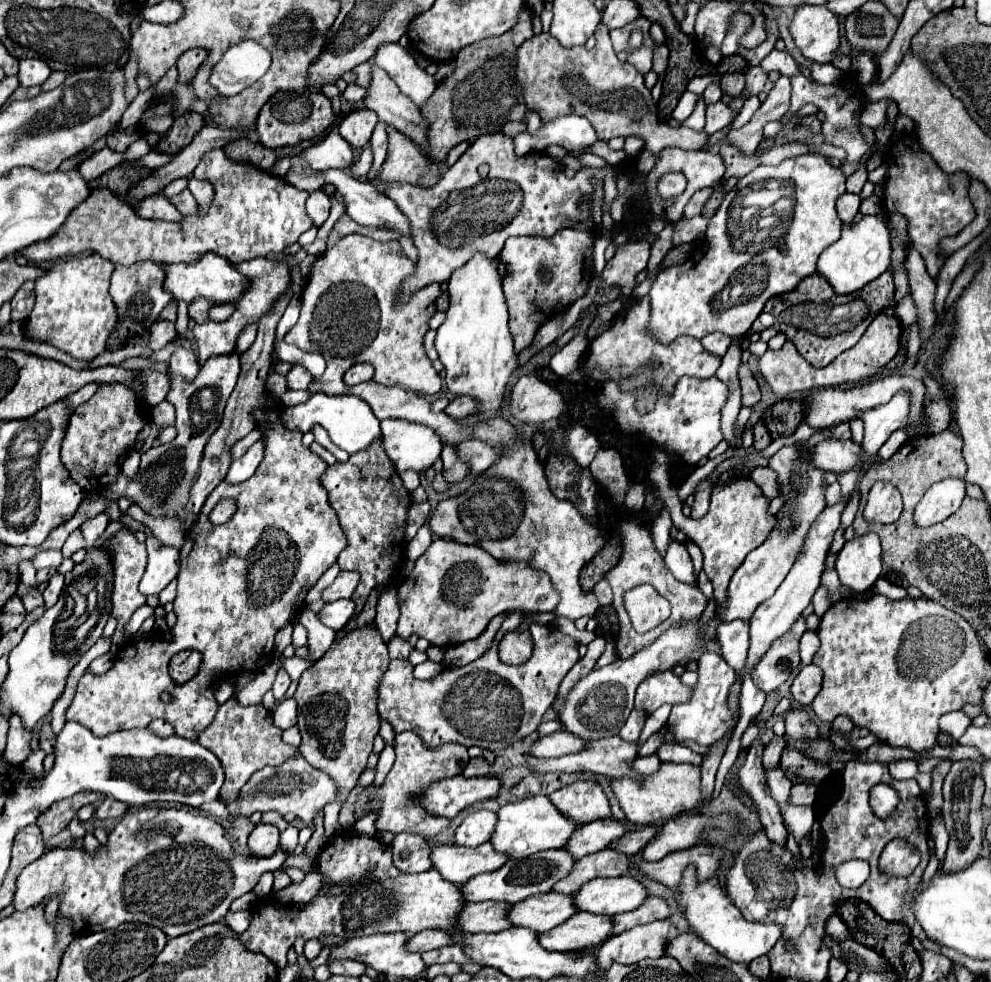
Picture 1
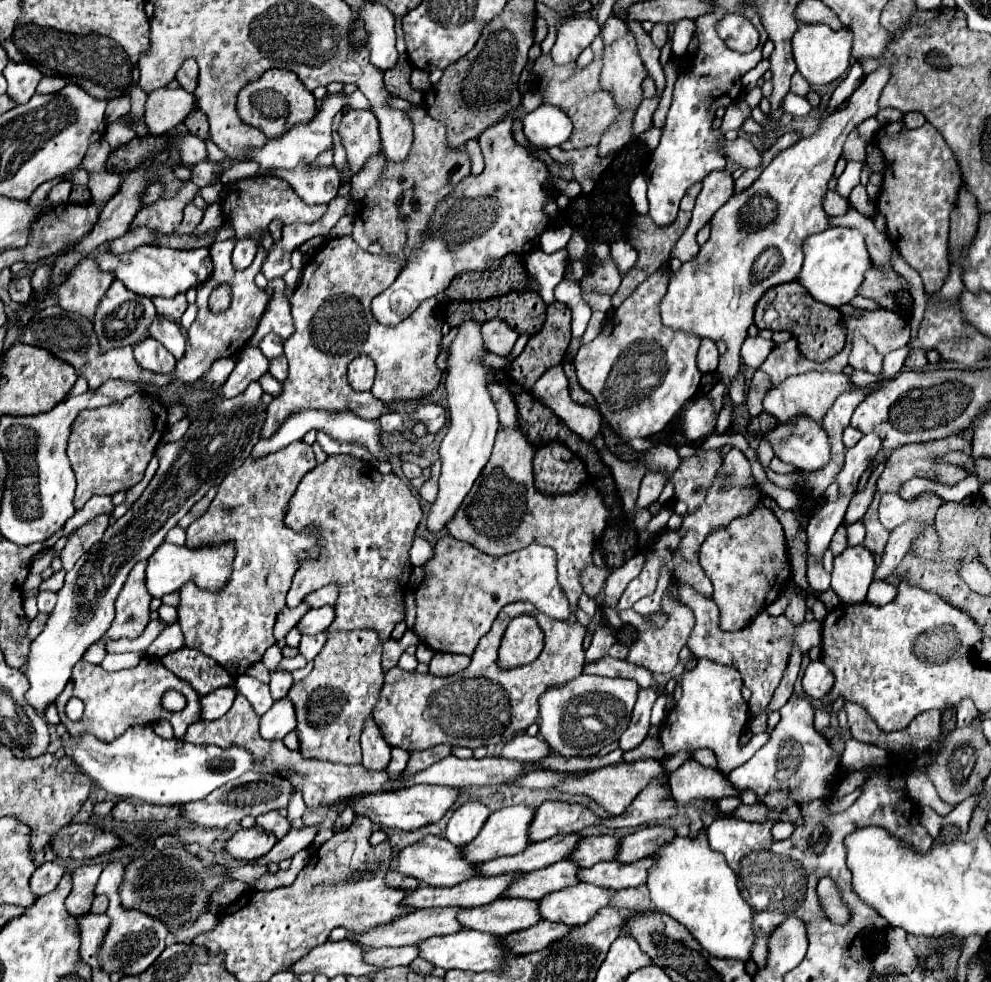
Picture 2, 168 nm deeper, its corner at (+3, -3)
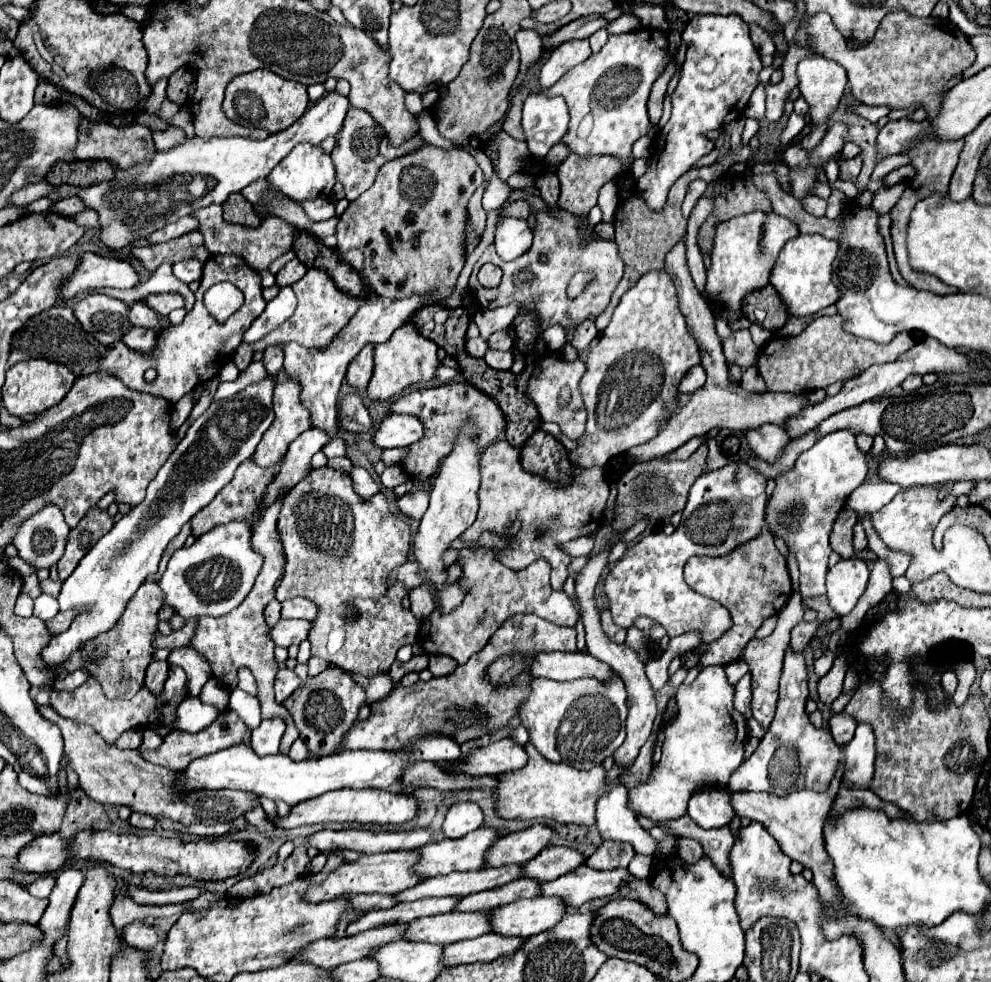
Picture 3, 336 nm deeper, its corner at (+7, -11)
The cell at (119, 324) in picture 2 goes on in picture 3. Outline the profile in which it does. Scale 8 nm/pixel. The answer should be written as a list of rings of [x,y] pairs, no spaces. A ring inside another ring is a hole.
[[[105,294],[87,296],[79,304],[75,304],[73,310],[83,328],[105,346],[119,342],[131,328],[129,306]]]

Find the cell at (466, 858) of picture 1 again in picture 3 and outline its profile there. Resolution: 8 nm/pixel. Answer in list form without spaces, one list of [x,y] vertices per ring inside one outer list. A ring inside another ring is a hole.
[[[397,850],[387,854],[367,854],[361,856],[357,862],[345,862],[337,870],[333,870],[323,884],[311,886],[305,892],[305,900],[309,902],[323,902],[331,900],[331,896],[341,894],[367,894],[367,892],[379,892],[379,894],[399,894],[403,890],[409,890],[417,884],[421,884],[425,878],[415,872],[415,866],[419,864],[419,850]]]

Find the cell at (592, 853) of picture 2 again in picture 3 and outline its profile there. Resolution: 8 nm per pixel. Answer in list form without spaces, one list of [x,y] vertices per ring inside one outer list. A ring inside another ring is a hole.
[[[549,846],[539,856],[523,864],[525,876],[539,876],[541,880],[557,880],[563,874],[583,866],[587,858],[569,846]]]

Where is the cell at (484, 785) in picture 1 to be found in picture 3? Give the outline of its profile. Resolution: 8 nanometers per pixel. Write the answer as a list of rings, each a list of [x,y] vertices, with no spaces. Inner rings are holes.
[[[341,788],[327,792],[323,796],[305,800],[303,804],[297,804],[291,808],[289,816],[285,820],[273,818],[273,822],[279,828],[297,828],[303,824],[327,824],[327,822],[359,822],[359,824],[405,824],[413,820],[419,812],[419,802],[411,794],[403,792],[389,792],[389,790],[377,790],[377,788]]]

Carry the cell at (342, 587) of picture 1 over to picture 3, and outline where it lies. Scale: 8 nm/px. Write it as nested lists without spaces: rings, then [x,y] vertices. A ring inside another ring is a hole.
[[[291,598],[281,604],[281,616],[283,618],[303,618],[303,620],[315,620],[317,606],[311,600],[305,598]]]

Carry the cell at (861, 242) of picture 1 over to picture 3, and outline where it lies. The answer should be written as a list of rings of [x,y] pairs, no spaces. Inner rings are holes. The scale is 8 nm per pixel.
[[[799,234],[795,240],[789,240],[771,270],[771,284],[779,292],[781,300],[787,304],[787,310],[793,316],[811,316],[827,306],[833,306],[841,298],[841,290],[831,280],[831,266],[837,258],[839,242],[827,240],[823,236]]]

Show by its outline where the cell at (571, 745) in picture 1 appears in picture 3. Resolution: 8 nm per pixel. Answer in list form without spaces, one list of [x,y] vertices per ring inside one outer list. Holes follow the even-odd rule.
[[[511,738],[493,742],[485,748],[477,748],[469,756],[463,756],[463,766],[457,772],[471,776],[499,776],[511,770],[519,770],[527,764],[527,752]]]

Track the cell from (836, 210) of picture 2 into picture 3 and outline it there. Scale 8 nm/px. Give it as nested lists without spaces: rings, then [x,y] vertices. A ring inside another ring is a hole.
[[[807,196],[801,200],[803,208],[807,208],[807,212],[811,212],[813,216],[825,216],[827,210],[827,200],[819,198],[819,196]]]

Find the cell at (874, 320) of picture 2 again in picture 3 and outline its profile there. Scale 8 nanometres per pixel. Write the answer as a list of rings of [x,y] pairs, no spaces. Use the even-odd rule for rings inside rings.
[[[823,316],[813,320],[795,338],[773,338],[759,350],[757,370],[763,376],[769,392],[809,392],[827,388],[837,380],[843,380],[857,366],[861,370],[871,364],[883,364],[895,360],[901,352],[911,348],[915,342],[907,332],[899,332],[889,344],[879,344],[853,336],[845,330],[841,316]]]

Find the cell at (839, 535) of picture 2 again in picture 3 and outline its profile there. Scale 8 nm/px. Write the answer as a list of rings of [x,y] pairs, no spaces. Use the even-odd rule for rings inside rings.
[[[843,508],[833,524],[833,530],[829,534],[831,550],[837,552],[841,558],[851,558],[855,554],[853,550],[853,526],[857,524],[857,514],[851,508]]]

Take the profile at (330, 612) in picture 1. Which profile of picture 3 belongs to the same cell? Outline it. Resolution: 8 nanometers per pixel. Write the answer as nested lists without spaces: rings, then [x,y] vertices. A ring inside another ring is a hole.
[[[279,620],[279,624],[273,626],[269,634],[277,646],[289,648],[291,644],[301,644],[303,640],[307,640],[311,628],[313,622],[309,620]]]

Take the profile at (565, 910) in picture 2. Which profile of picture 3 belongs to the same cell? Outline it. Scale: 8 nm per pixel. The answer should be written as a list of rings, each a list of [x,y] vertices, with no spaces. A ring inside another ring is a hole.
[[[537,896],[531,900],[517,900],[503,908],[491,910],[493,932],[505,936],[535,936],[557,926],[567,912],[567,902],[557,896]]]

